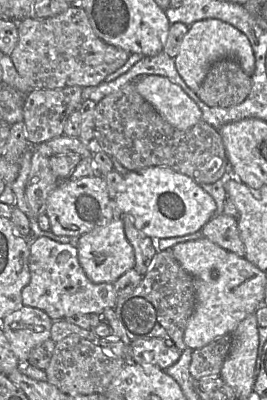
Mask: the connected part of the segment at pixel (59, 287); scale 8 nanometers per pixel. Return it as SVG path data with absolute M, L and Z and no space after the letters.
M40 236L29 243L30 281L22 289L24 306L44 311L53 321L63 320L72 314L96 314L114 308L117 300L112 283L93 283L85 275L76 247Z

